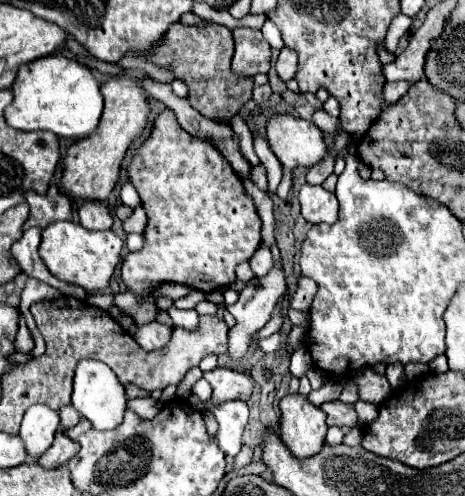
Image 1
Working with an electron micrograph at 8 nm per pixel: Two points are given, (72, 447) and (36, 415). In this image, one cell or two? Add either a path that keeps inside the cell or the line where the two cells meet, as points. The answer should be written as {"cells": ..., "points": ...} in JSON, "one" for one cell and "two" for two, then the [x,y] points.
{"cells":"two","points":[[37,462],[44,455],[44,452],[46,452],[46,450],[50,446],[52,446],[52,444],[54,443],[56,432],[59,429],[61,429]]}

